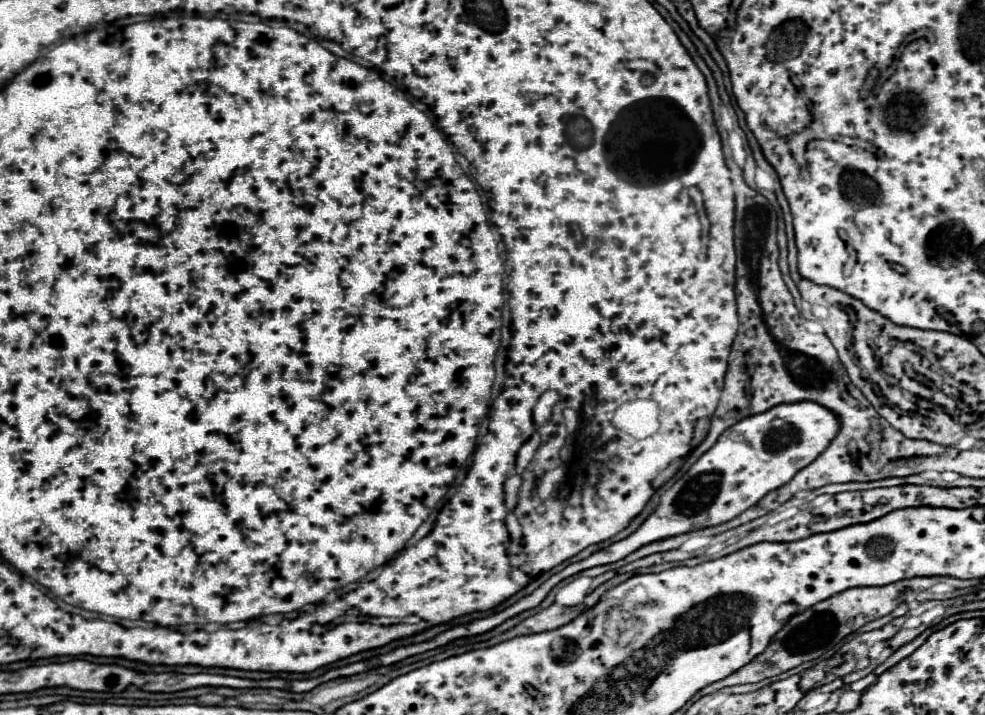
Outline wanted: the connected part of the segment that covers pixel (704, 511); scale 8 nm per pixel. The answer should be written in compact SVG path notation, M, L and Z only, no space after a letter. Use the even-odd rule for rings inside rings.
M802 401L802 403L784 403L784 405L776 405L760 415L752 415L746 417L742 421L738 421L736 425L728 427L718 441L712 445L712 449L708 449L668 491L664 491L664 495L660 497L658 507L652 511L652 515L626 539L612 543L606 549L600 549L596 553L592 553L588 559L578 561L568 565L566 569L562 569L560 573L552 575L546 583L542 583L534 593L522 597L520 601L516 601L514 605L506 607L500 613L476 619L468 625L454 625L448 631L436 635L430 641L418 643L418 645L404 645L398 647L386 655L380 657L380 665L392 665L398 663L410 655L418 655L436 647L442 647L458 637L470 637L470 635L480 635L486 633L494 627L498 627L500 623L504 623L506 619L526 611L526 609L534 609L536 605L540 605L544 601L544 597L548 595L548 591L560 583L566 577L572 577L584 569L596 567L596 565L606 565L606 563L614 563L624 559L626 555L630 555L632 551L660 541L660 539L668 539L680 533L688 533L688 531L696 531L696 529L704 529L704 527L714 527L720 523L726 523L730 519L734 519L736 515L740 515L742 511L746 511L748 507L756 505L766 493L782 487L784 483L788 483L800 469L804 469L806 465L810 465L828 445L830 441L836 437L840 425L838 419L832 411L828 411L826 407L812 403L812 401Z

